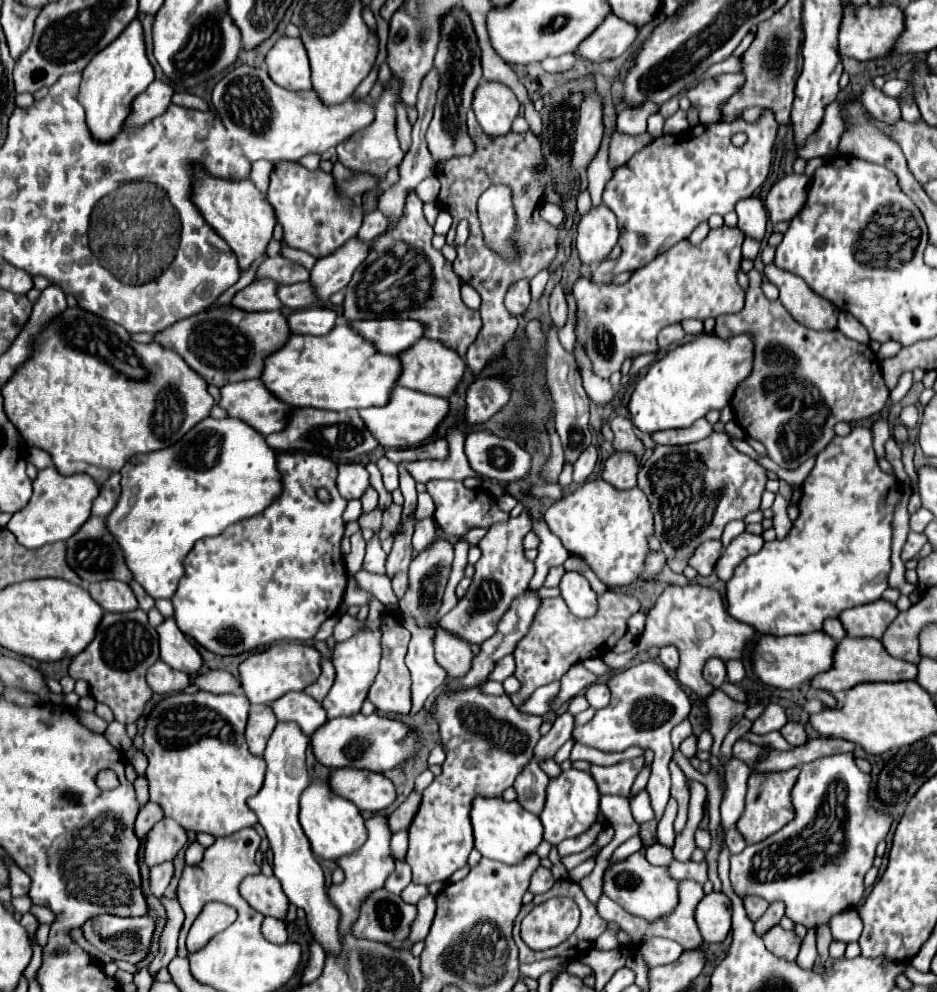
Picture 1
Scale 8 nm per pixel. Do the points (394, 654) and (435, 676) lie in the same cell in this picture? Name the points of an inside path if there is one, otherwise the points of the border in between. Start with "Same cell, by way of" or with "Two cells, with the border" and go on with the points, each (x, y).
Two cells, with the border (402, 618), (403, 625), (411, 632), (411, 640), (405, 657), (405, 663), (407, 669), (410, 671), (412, 681), (412, 707), (410, 713)

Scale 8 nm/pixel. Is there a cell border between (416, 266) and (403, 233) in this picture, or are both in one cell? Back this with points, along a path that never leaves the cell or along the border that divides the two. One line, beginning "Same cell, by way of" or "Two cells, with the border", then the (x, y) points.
Same cell, by way of (412, 247)

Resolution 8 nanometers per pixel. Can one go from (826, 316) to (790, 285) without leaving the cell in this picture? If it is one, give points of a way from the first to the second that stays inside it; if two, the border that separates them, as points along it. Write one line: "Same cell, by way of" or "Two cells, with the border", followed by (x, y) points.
Same cell, by way of (800, 311)

